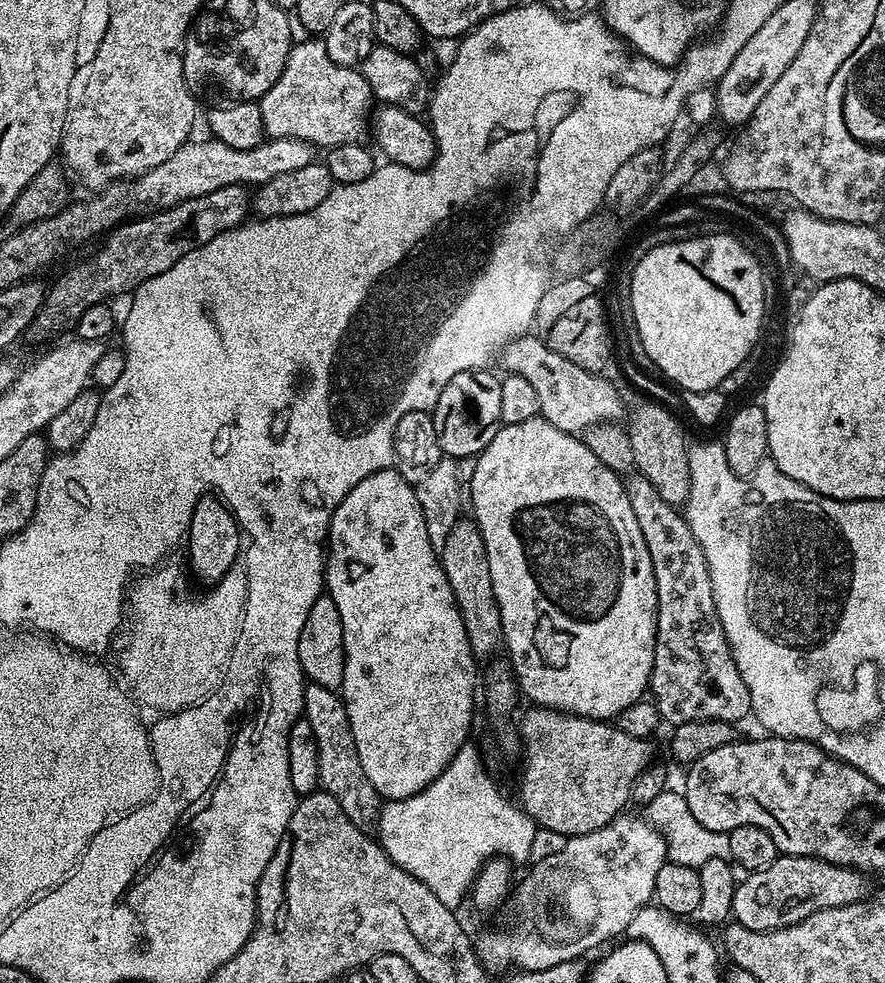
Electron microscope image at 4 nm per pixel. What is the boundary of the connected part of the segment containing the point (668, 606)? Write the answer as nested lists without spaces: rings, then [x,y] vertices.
[[[632,474],[632,477],[627,477],[626,487],[634,518],[638,518],[638,530],[642,530],[642,538],[646,538],[646,550],[650,550],[650,562],[654,566],[654,586],[658,602],[650,696],[660,712],[661,721],[668,723],[669,720],[672,726],[700,721],[739,725],[739,720],[744,720],[747,716],[749,719],[752,712],[750,690],[746,690],[746,682],[742,682],[742,674],[738,674],[738,666],[722,630],[722,622],[714,606],[714,590],[710,586],[710,574],[706,558],[702,554],[702,546],[698,546],[688,521],[673,505],[659,497],[658,490],[654,490],[654,486],[645,476]]]

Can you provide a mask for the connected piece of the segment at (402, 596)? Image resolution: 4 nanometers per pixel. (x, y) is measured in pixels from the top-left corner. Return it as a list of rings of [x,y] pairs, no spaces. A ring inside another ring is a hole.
[[[395,467],[384,468],[380,472],[370,474],[370,478],[362,478],[362,482],[358,482],[358,486],[354,486],[354,490],[350,490],[350,494],[346,494],[346,498],[342,498],[342,502],[338,506],[338,510],[334,510],[332,521],[328,527],[327,543],[330,547],[326,552],[324,582],[326,585],[327,595],[334,598],[334,606],[338,606],[338,614],[342,614],[342,630],[344,631],[344,686],[342,689],[342,699],[344,702],[344,709],[348,715],[348,730],[352,733],[354,746],[358,750],[358,762],[362,762],[362,770],[366,770],[366,778],[370,778],[370,786],[374,786],[374,790],[378,790],[378,794],[385,801],[410,798],[414,794],[418,794],[422,790],[426,790],[426,786],[430,786],[430,782],[434,782],[438,779],[446,770],[446,766],[450,766],[452,764],[454,754],[458,754],[458,750],[463,744],[469,743],[470,736],[468,736],[468,731],[472,728],[472,703],[474,703],[475,700],[477,703],[478,700],[478,672],[476,676],[478,661],[470,650],[470,642],[466,638],[466,626],[462,626],[462,614],[456,605],[454,590],[450,590],[450,582],[446,578],[446,574],[440,565],[440,557],[437,549],[432,547],[430,534],[426,534],[426,518],[422,518],[422,506],[418,506],[415,487],[406,478],[402,478],[402,474]]]

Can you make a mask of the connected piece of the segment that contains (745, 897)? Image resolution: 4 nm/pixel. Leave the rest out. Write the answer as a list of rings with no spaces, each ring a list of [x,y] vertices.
[[[780,854],[766,870],[753,872],[743,878],[745,880],[737,883],[733,896],[732,916],[735,923],[759,932],[789,928],[810,918],[815,912],[859,904],[869,895],[869,877],[865,873],[816,860],[813,856]]]

